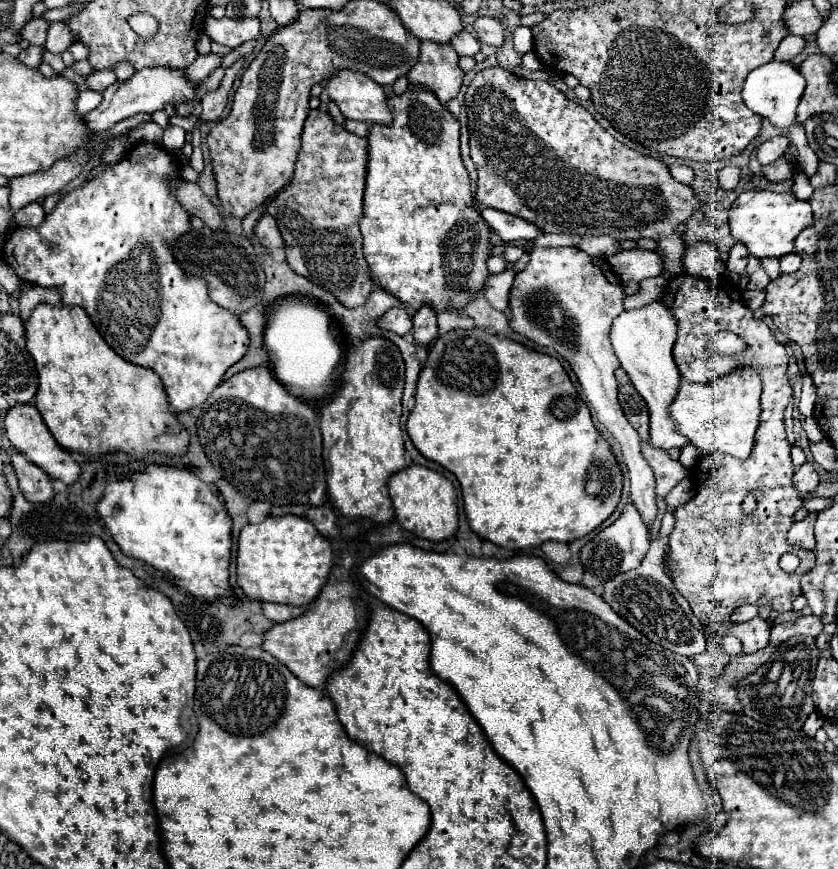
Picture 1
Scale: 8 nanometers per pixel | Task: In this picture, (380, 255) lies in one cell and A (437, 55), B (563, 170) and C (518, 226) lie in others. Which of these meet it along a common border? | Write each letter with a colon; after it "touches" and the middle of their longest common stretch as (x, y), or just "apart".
A: touches (431, 90)
B: touches (474, 200)
C: touches (483, 219)

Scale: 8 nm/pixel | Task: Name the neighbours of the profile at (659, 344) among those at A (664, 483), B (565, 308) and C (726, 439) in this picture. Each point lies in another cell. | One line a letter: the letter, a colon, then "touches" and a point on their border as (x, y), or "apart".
A: touches (656, 447)
B: touches (610, 340)
C: touches (672, 418)

